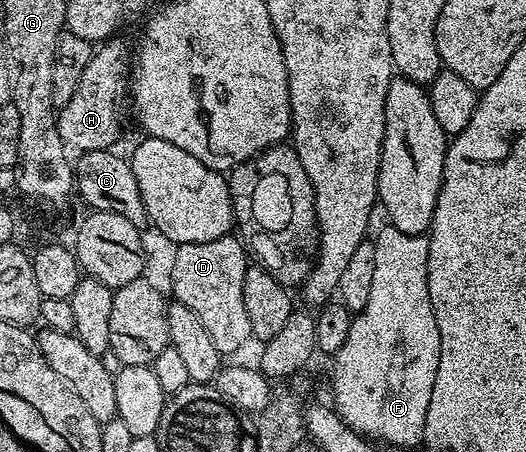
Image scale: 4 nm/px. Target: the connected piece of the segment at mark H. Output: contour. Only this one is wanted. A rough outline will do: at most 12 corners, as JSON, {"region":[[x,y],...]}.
{"region":[[119,37],[91,52],[77,93],[58,108],[72,152],[106,151],[129,87]]}

